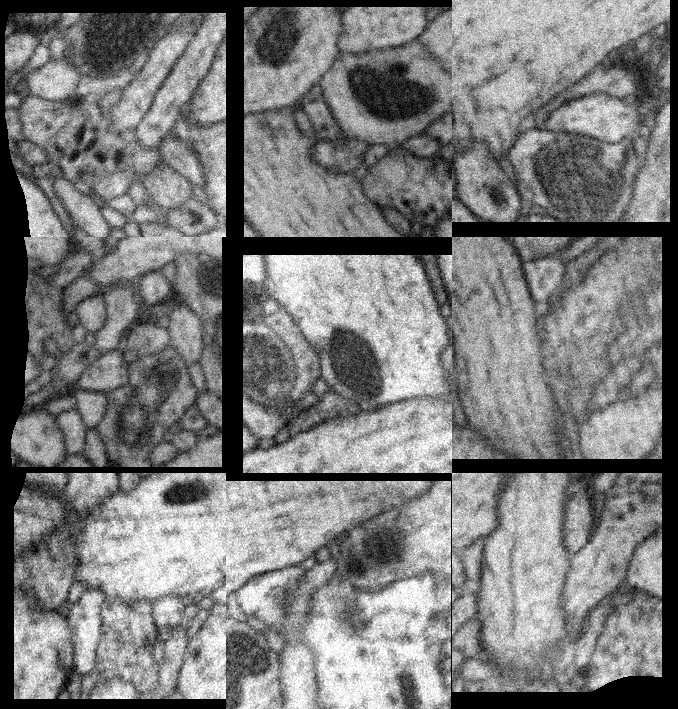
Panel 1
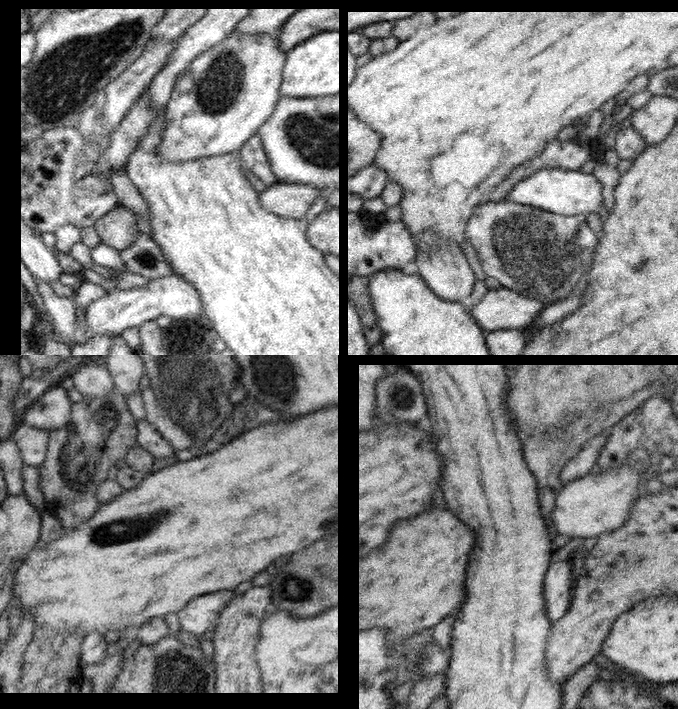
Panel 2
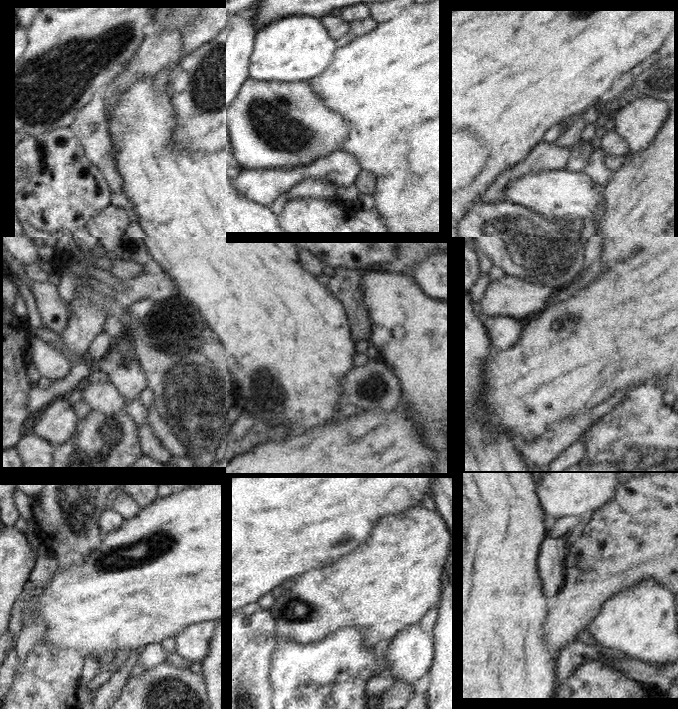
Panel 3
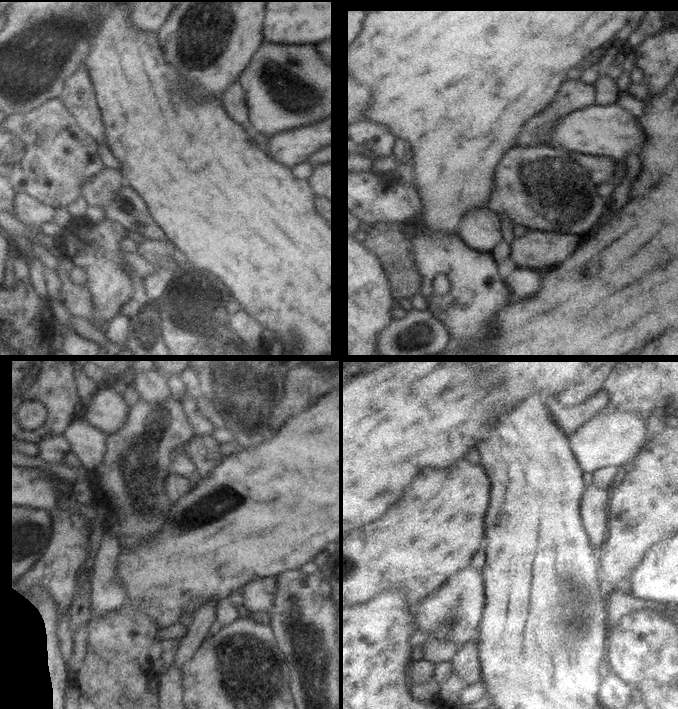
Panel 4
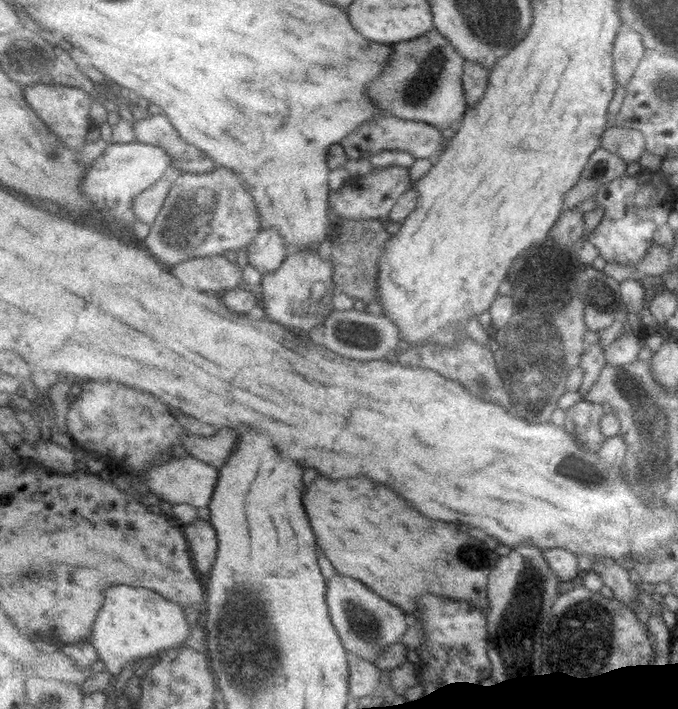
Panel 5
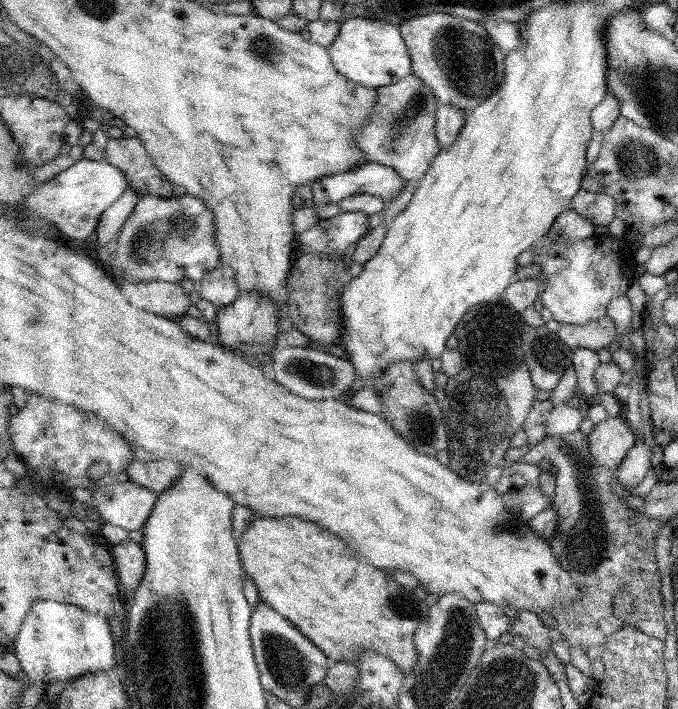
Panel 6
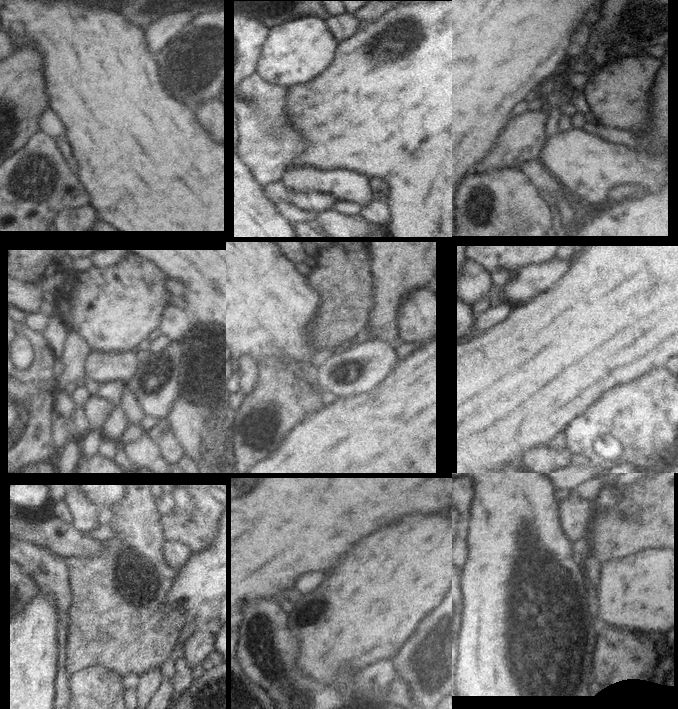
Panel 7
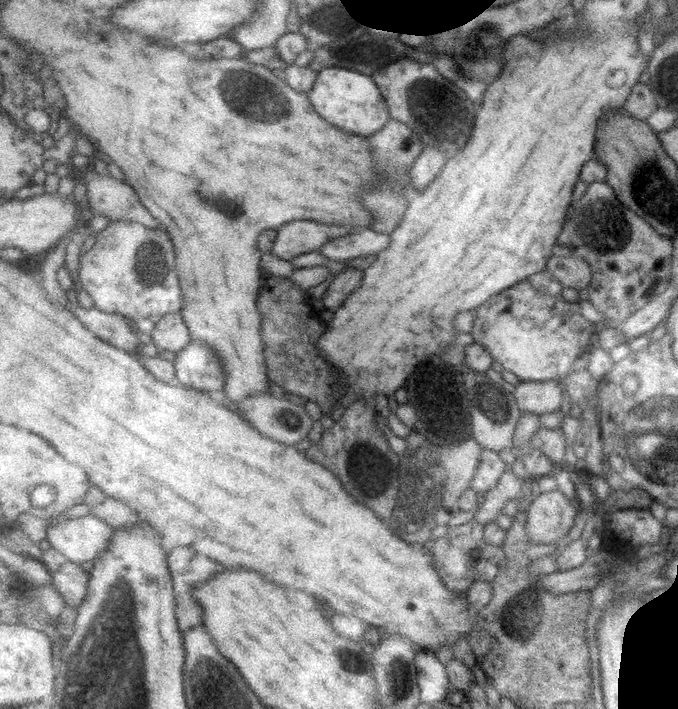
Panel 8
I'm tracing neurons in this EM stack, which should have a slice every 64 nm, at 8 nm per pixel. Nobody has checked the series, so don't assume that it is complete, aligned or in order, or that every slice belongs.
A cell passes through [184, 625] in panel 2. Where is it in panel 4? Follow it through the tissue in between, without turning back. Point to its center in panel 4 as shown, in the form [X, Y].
[257, 595]

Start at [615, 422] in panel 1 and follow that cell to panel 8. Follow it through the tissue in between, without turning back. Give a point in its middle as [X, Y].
[80, 540]

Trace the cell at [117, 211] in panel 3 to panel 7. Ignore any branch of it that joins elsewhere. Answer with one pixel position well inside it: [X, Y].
[70, 223]

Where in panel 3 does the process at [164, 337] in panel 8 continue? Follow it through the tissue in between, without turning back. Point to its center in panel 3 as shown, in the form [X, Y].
[439, 275]

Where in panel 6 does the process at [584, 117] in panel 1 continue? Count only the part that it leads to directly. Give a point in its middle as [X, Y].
[75, 200]

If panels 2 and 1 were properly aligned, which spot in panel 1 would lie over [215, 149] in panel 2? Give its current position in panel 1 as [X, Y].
[276, 99]

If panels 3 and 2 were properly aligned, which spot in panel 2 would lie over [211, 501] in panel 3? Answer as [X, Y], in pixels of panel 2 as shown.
[215, 472]

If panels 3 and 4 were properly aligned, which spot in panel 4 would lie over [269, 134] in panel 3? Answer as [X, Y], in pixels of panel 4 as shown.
[287, 98]

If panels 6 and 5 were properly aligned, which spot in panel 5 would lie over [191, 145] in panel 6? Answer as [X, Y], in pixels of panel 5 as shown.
[220, 118]

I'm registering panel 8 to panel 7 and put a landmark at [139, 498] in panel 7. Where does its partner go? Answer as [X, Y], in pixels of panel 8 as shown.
[519, 533]

